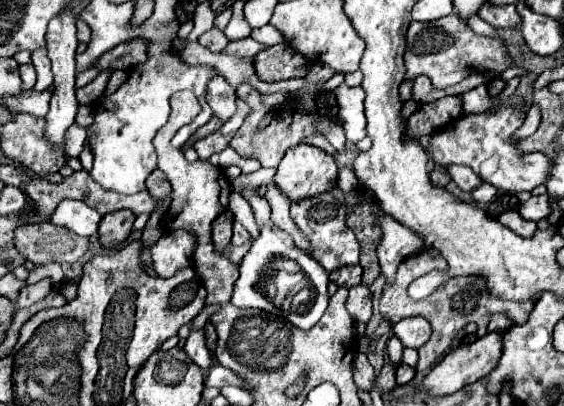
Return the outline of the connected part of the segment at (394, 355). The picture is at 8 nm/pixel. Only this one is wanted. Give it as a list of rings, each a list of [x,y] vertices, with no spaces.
[[[391,338],[389,344],[387,344],[387,350],[389,350],[389,360],[399,364],[401,362],[401,352],[403,352],[403,344],[399,342],[399,338]]]

